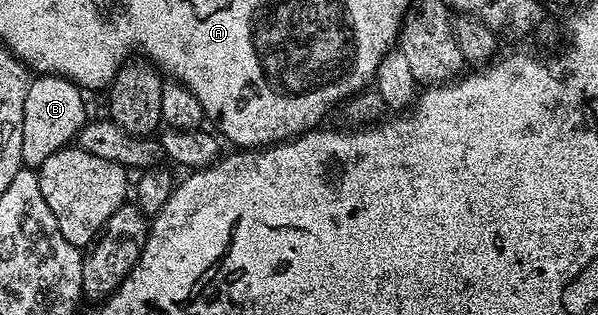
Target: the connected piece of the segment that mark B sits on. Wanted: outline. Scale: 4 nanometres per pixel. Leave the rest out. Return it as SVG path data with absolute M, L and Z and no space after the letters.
M37 75L30 78L23 101L22 164L29 169L40 169L51 153L61 151L76 140L87 122L82 88L70 79L58 75Z

